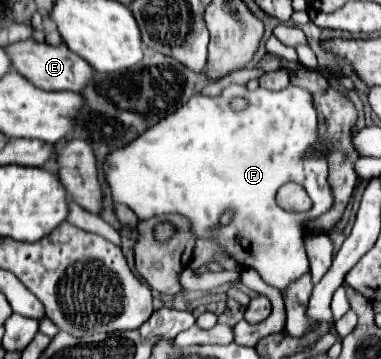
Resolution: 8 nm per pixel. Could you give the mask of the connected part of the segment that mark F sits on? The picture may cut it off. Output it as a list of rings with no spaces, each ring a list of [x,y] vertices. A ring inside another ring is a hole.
[[[234,84],[232,88],[224,88],[218,96],[192,96],[188,104],[168,114],[156,126],[146,130],[138,140],[122,150],[112,152],[104,170],[114,202],[132,208],[138,220],[180,214],[190,220],[190,230],[196,238],[214,238],[222,254],[232,258],[240,268],[252,268],[266,284],[284,290],[288,282],[294,282],[308,270],[306,250],[302,248],[304,224],[326,214],[334,206],[326,160],[328,144],[324,138],[320,138],[318,116],[310,90],[292,84],[278,92],[262,88],[248,90],[246,86]],[[232,94],[248,98],[248,108],[244,112],[230,110],[228,100]],[[288,182],[296,182],[308,192],[314,204],[312,210],[304,214],[292,214],[276,204],[274,198],[278,188]],[[228,208],[236,210],[236,218],[228,226],[220,226],[218,218]]]

